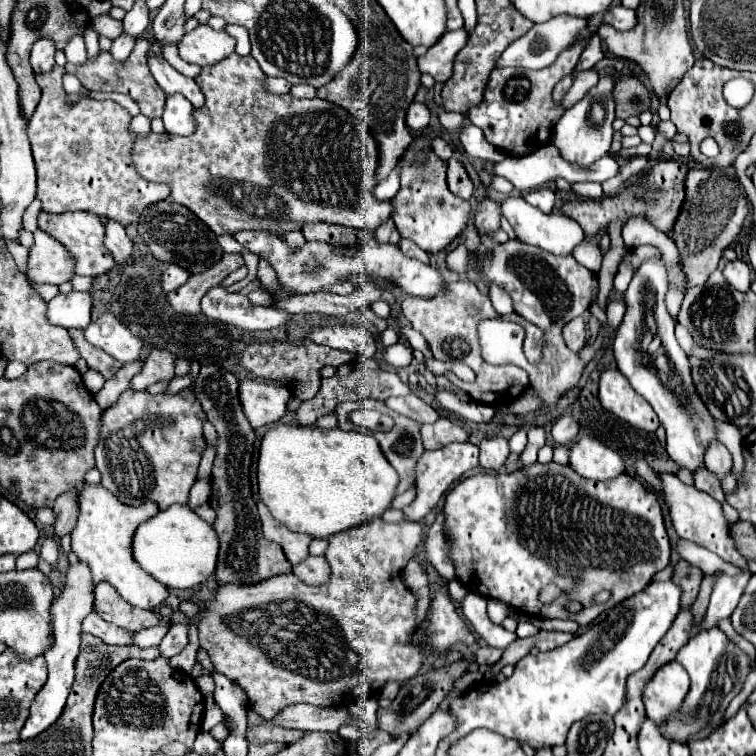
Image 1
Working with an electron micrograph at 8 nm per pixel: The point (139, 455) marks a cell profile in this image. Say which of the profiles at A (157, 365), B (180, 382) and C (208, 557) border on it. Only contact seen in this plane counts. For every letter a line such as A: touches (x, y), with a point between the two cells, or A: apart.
A: touches (138, 390)
B: touches (176, 392)
C: touches (172, 504)

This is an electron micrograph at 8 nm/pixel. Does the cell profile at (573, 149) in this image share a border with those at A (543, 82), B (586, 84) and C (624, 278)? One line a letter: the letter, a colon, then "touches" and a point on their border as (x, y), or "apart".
A: touches (554, 125)
B: touches (586, 93)
C: apart

